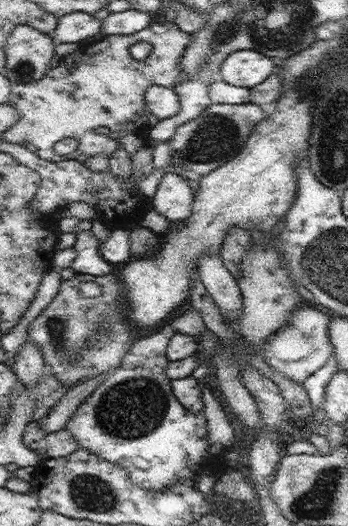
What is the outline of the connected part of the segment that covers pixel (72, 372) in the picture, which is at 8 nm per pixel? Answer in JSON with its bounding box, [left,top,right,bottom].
[27,272,137,388]

